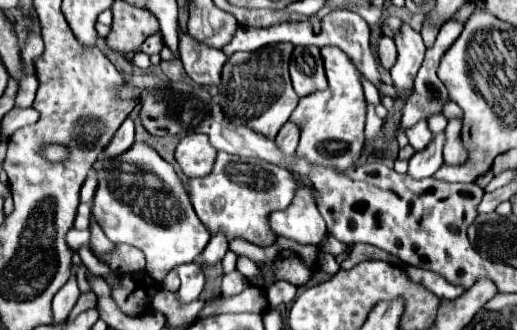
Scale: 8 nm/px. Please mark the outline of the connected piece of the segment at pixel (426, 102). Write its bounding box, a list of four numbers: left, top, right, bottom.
[401,21,463,131]

